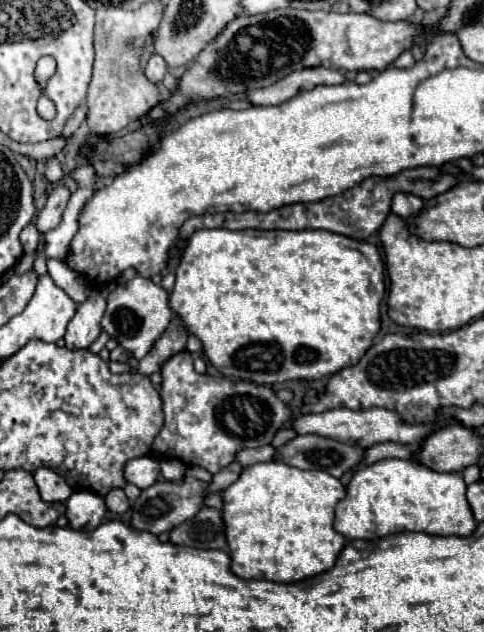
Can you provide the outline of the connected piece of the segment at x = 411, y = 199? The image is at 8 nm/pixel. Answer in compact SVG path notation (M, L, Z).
M397 193L393 197L393 207L391 211L397 213L399 217L403 219L411 219L411 217L417 217L419 211L423 209L423 201L415 195L407 195L407 193Z

